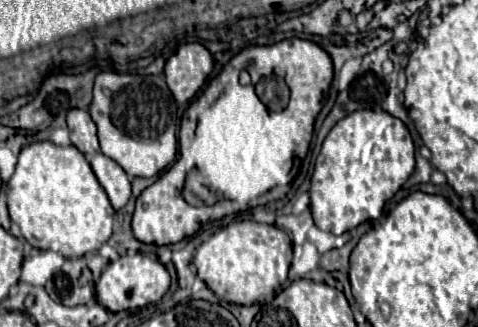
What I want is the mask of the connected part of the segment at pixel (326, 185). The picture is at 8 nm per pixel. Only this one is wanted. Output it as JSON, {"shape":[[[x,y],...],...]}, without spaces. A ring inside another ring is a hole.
{"shape":[[[363,109],[347,114],[331,128],[315,160],[315,186],[311,178],[309,188],[315,224],[325,232],[343,234],[367,220],[379,218],[385,202],[407,182],[413,168],[413,140],[399,118],[382,109]]]}

